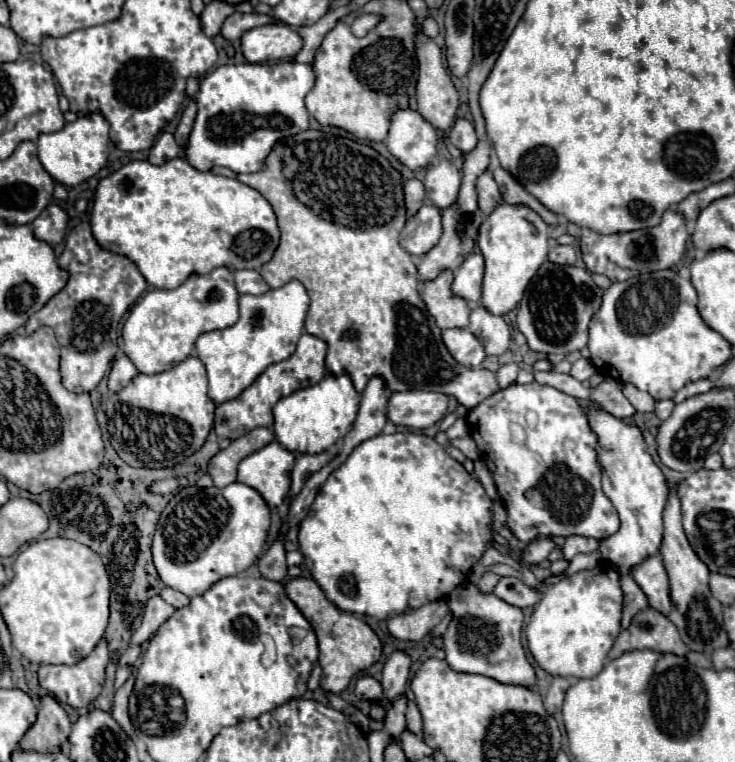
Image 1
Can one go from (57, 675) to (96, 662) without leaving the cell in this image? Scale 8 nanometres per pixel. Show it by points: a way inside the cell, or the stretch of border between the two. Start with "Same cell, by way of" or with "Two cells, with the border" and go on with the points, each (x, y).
Same cell, by way of (77, 671)

